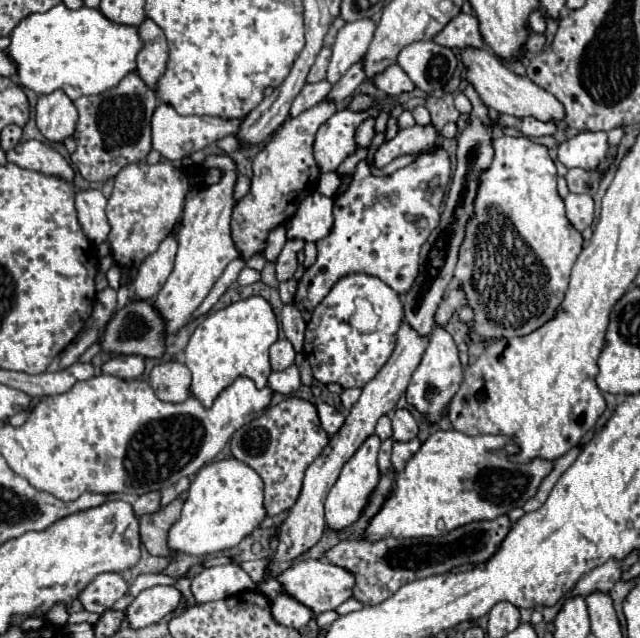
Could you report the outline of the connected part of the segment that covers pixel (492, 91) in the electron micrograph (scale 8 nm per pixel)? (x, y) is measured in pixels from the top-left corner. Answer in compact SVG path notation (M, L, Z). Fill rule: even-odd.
M469 47L463 49L463 63L467 67L467 79L475 85L479 97L487 107L519 119L533 117L533 119L541 119L543 123L557 123L557 127L563 123L565 109L561 107L561 101L543 87L535 85L529 77L521 77L509 71L505 65L499 63L495 55L489 53L489 49L469 49Z

